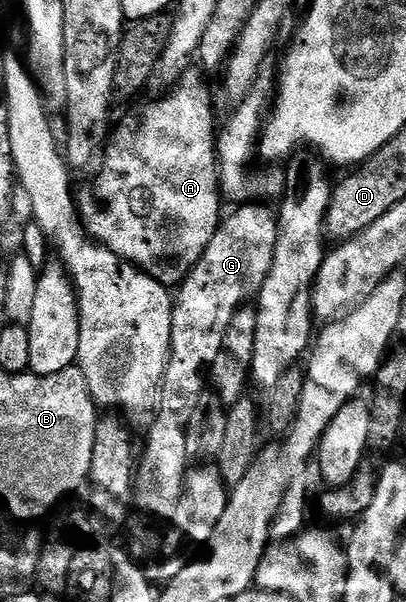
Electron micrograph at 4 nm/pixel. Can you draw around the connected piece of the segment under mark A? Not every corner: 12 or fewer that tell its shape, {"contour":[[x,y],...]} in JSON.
{"contour":[[202,71],[110,133],[94,242],[170,288],[223,221]]}

